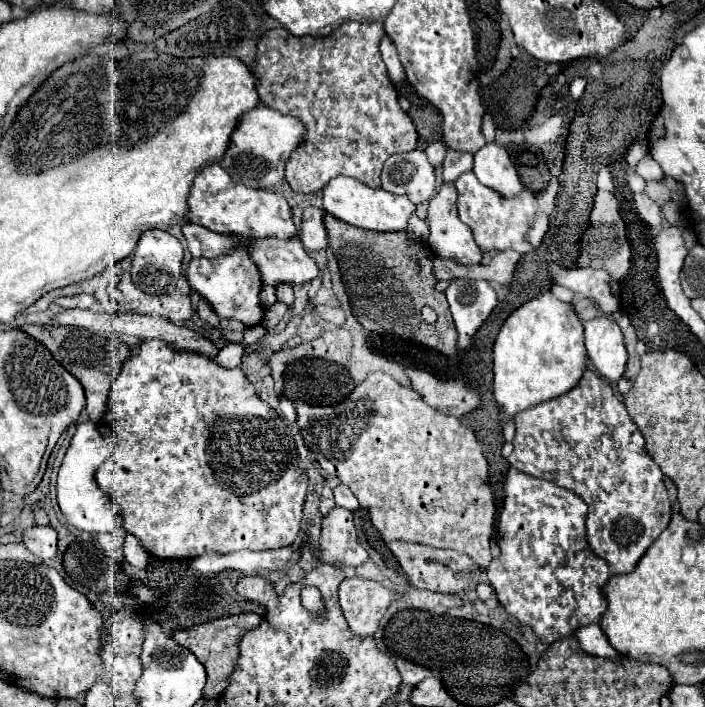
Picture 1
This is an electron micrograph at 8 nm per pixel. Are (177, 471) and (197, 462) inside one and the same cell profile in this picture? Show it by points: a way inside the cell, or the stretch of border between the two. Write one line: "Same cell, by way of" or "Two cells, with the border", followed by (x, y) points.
Same cell, by way of (182, 465)

